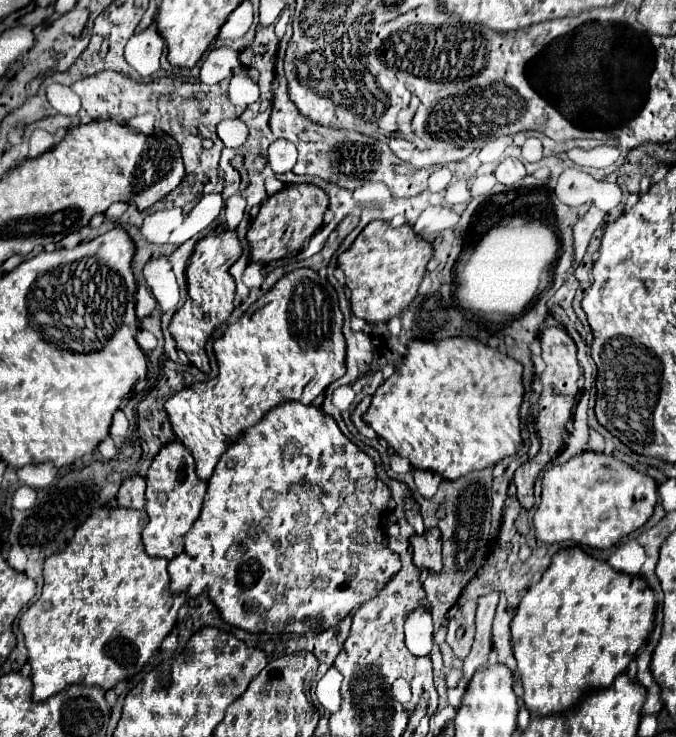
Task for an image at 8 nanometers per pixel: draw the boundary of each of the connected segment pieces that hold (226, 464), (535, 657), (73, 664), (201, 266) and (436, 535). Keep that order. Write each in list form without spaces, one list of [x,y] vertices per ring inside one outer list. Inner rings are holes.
[[[284,402],[282,406],[272,408],[256,426],[248,428],[242,436],[244,438],[240,438],[240,442],[230,446],[224,452],[224,456],[218,460],[216,470],[214,470],[212,478],[208,480],[208,492],[206,492],[206,498],[204,498],[202,512],[184,538],[184,550],[186,550],[186,554],[196,558],[204,566],[206,580],[208,580],[206,592],[208,592],[212,604],[218,608],[224,622],[228,622],[236,628],[242,628],[246,632],[252,632],[252,634],[260,634],[260,632],[282,634],[282,632],[288,632],[288,634],[304,636],[308,632],[324,632],[324,630],[336,626],[354,608],[358,608],[364,602],[376,598],[378,592],[388,584],[388,580],[394,574],[398,574],[398,570],[400,570],[398,554],[388,550],[382,542],[384,540],[382,516],[384,516],[386,504],[390,500],[390,490],[382,480],[378,480],[376,470],[374,470],[374,462],[364,452],[360,452],[358,446],[352,444],[340,432],[336,422],[330,416],[326,416],[320,408],[304,406],[300,402]],[[232,544],[242,544],[244,556],[240,560],[230,562],[230,560],[224,558],[224,554]]]
[[[564,548],[552,558],[540,582],[528,588],[512,620],[512,646],[524,686],[524,704],[530,714],[548,716],[570,710],[584,694],[610,686],[614,678],[628,668],[654,628],[656,604],[646,580],[644,584],[632,584],[632,578],[634,576],[612,570],[608,562],[592,558],[580,548]]]
[[[96,508],[92,510],[92,514],[86,518],[86,522],[76,530],[74,538],[70,540],[70,544],[58,552],[58,554],[52,554],[44,562],[44,588],[42,588],[42,594],[38,598],[38,602],[34,602],[20,618],[18,618],[18,626],[24,634],[24,640],[26,640],[26,648],[28,648],[28,664],[32,666],[32,674],[30,674],[30,680],[32,680],[32,700],[46,700],[50,698],[52,694],[64,690],[66,686],[70,684],[86,684],[86,686],[100,686],[102,690],[110,690],[114,688],[118,682],[122,680],[128,680],[132,678],[136,672],[140,672],[146,662],[152,658],[152,654],[160,648],[162,640],[170,634],[170,630],[174,628],[176,624],[176,614],[178,610],[186,604],[186,596],[184,594],[172,594],[170,592],[170,578],[168,578],[168,560],[164,558],[152,558],[144,552],[144,546],[142,546],[142,540],[140,540],[140,534],[144,530],[144,526],[148,524],[148,518],[146,518],[146,512],[144,510],[124,510],[124,508]]]
[[[218,232],[202,238],[194,254],[190,258],[188,270],[186,270],[186,282],[188,282],[188,298],[184,306],[176,310],[172,316],[168,330],[172,338],[176,340],[176,346],[186,352],[188,360],[192,366],[196,366],[202,372],[210,372],[208,356],[206,356],[206,340],[210,334],[230,318],[234,310],[234,294],[236,294],[236,284],[234,278],[230,276],[230,266],[240,258],[242,246],[236,238],[236,232]]]
[[[430,528],[422,536],[412,534],[410,544],[414,548],[414,566],[420,570],[434,570],[438,572],[442,568],[442,542],[440,542],[440,530]]]

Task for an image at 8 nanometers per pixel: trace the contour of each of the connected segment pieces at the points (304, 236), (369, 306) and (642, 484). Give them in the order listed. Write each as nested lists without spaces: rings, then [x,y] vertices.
[[[290,184],[284,186],[284,190],[280,190],[278,194],[268,196],[262,202],[258,216],[252,220],[246,234],[250,244],[250,260],[268,264],[298,254],[304,242],[320,228],[326,210],[328,210],[326,192],[312,184]]]
[[[370,222],[354,244],[338,256],[338,268],[346,274],[346,286],[352,292],[350,308],[354,316],[370,324],[388,322],[398,316],[414,300],[432,254],[432,244],[418,236],[412,226],[402,224],[394,228],[388,222]]]
[[[582,452],[562,466],[546,470],[542,478],[542,504],[534,514],[536,538],[544,544],[574,542],[606,550],[648,522],[658,502],[656,482],[618,462],[614,456]]]

